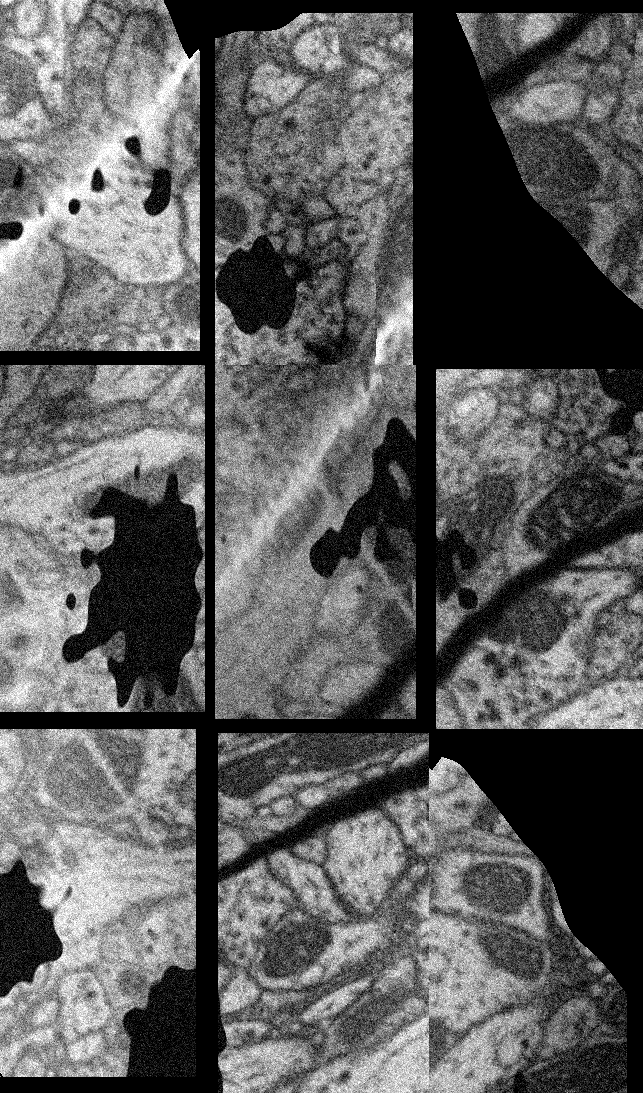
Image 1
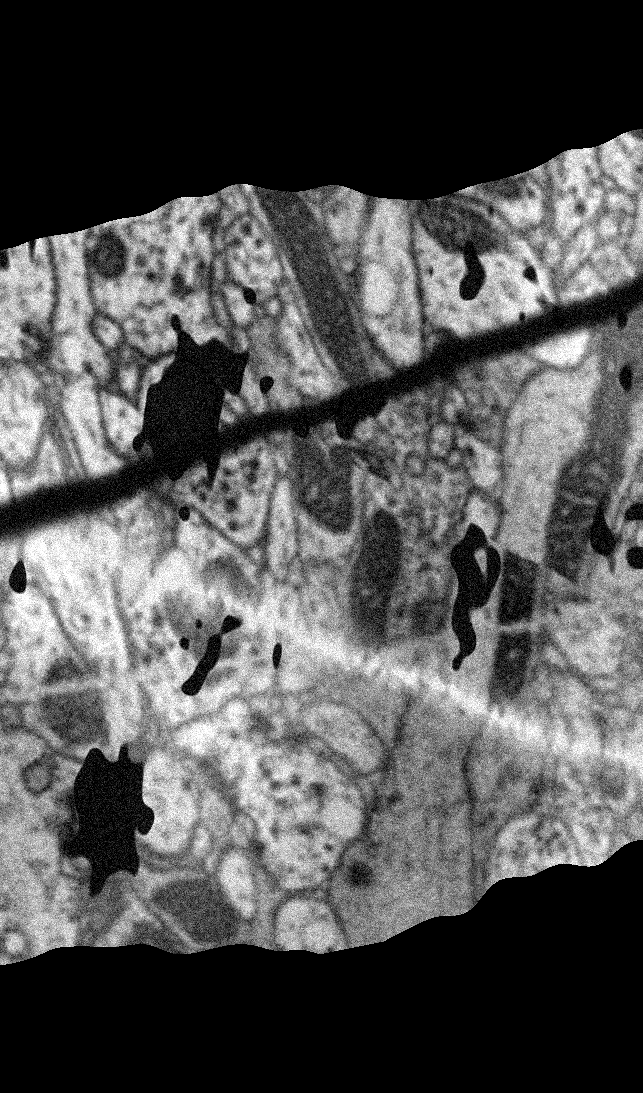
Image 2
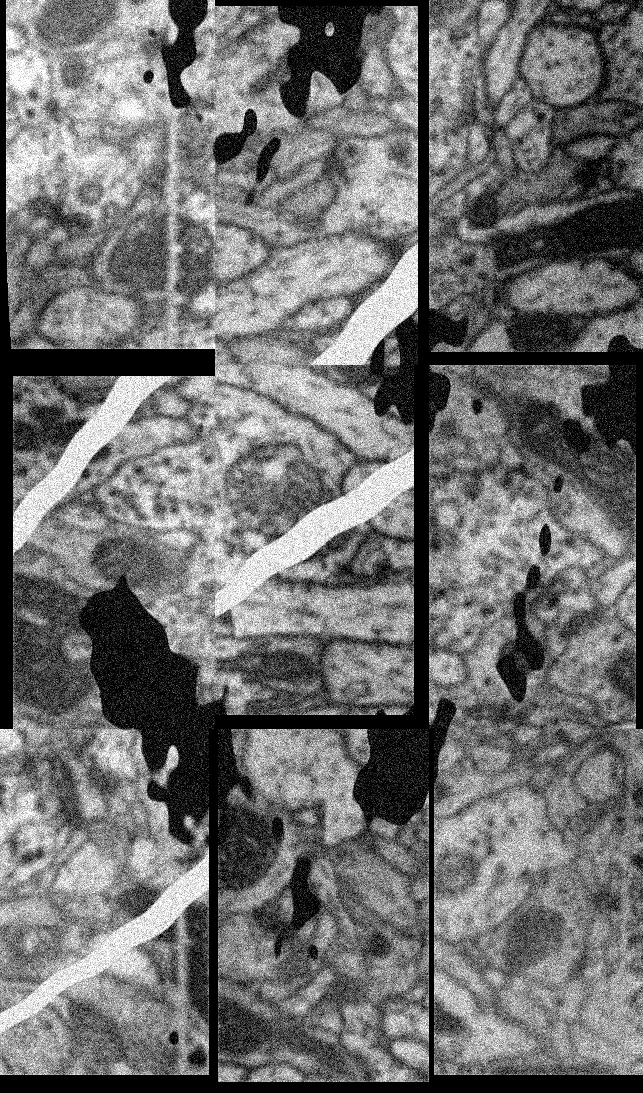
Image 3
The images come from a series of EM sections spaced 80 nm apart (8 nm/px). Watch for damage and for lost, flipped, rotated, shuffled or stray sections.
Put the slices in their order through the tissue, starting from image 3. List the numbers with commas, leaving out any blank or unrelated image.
3, 1, 2

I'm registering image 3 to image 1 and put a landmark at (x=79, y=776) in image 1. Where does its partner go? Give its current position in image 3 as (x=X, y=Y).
(x=146, y=258)

